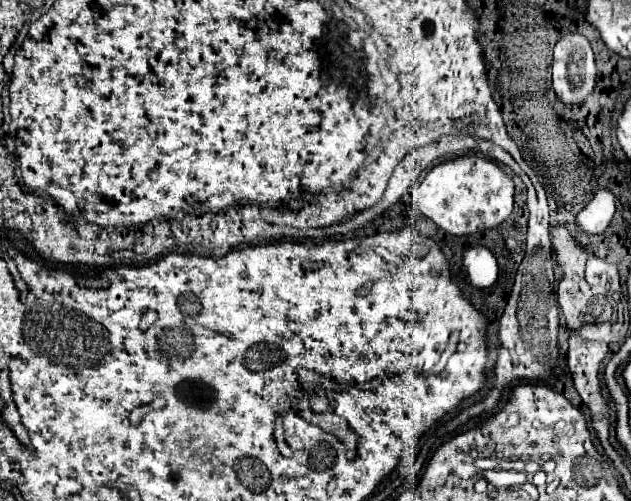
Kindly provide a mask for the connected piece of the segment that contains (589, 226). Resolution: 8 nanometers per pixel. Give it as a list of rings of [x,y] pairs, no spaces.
[[[599,190],[595,198],[575,216],[581,234],[603,234],[615,214],[615,196],[609,190]]]

